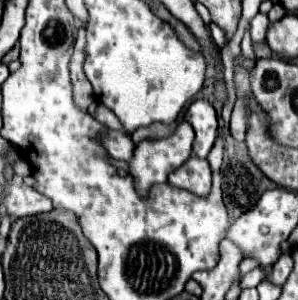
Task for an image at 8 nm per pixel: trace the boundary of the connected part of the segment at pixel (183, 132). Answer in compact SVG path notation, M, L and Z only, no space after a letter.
M180 122L176 132L168 138L162 138L162 140L156 140L156 142L150 142L150 140L144 140L140 142L136 148L134 148L134 156L132 160L128 162L130 166L130 176L134 178L134 186L136 186L136 192L142 196L142 198L148 198L150 194L150 188L154 184L164 184L168 174L176 168L180 168L192 154L192 142L194 142L194 130L192 126L188 126L188 122Z

